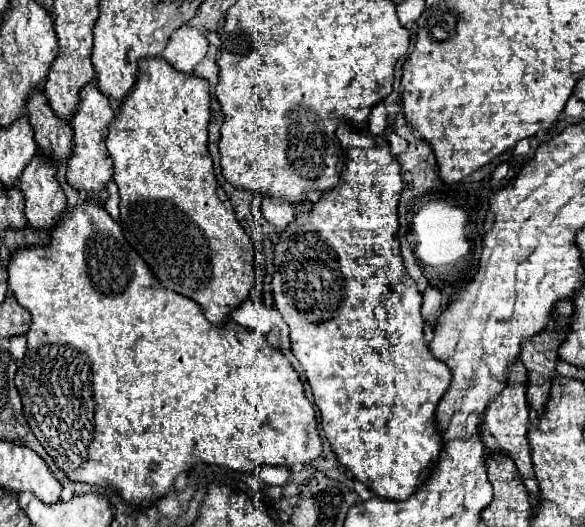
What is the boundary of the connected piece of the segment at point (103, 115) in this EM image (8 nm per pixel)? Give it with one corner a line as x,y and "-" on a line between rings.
90,82
88,86
84,86
80,96
82,96
80,108
70,122
72,130
74,130
74,154
68,160
66,178
74,190
78,190
78,192
84,190
88,196
92,196
92,194
106,190
108,182
112,180
112,158
104,144
106,144
106,136
108,136
108,126
114,120
114,110
112,110
110,100
98,90
96,82

